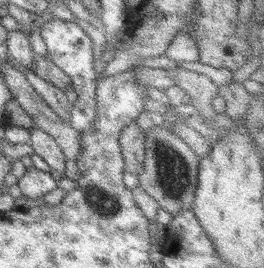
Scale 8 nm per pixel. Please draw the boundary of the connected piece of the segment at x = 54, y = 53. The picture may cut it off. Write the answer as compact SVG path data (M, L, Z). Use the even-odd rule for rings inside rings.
M52 18L40 26L40 37L46 47L46 56L64 75L68 76L71 89L76 93L76 100L71 105L67 125L76 130L92 130L92 124L96 120L95 102L95 75L92 68L92 41L75 23L71 21L60 21Z

